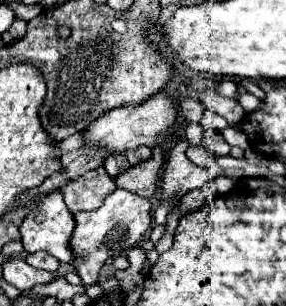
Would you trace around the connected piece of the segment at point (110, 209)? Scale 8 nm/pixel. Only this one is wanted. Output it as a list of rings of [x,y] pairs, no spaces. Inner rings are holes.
[[[115,189],[99,209],[75,213],[75,233],[71,235],[71,249],[75,249],[73,269],[79,273],[83,285],[93,285],[99,279],[99,271],[113,255],[123,255],[125,249],[135,247],[143,233],[151,227],[151,201],[131,191]],[[123,249],[123,251],[121,251]]]

